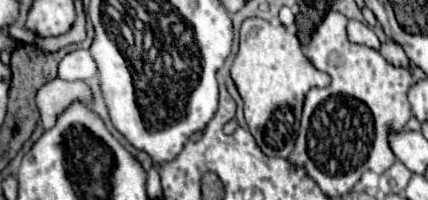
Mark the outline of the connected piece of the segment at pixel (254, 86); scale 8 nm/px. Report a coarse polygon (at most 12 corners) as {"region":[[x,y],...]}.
{"region":[[242,24],[232,78],[266,156],[294,150],[330,76],[286,26]]}

